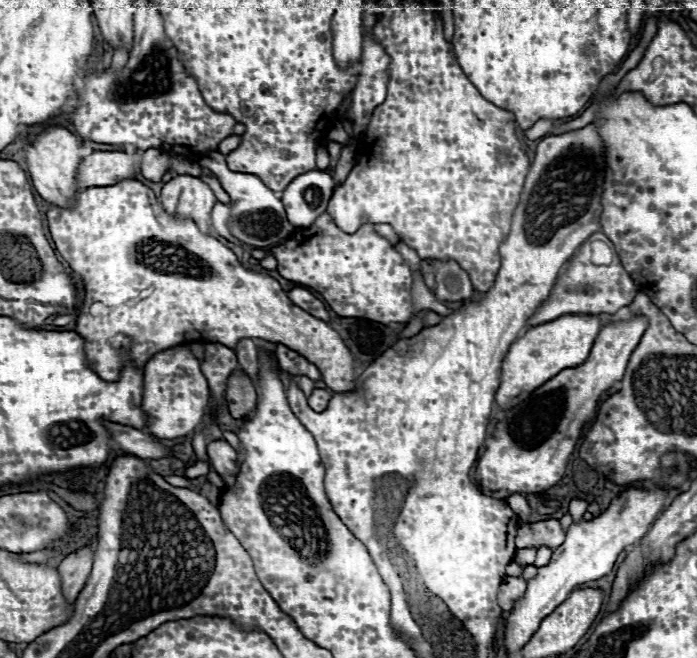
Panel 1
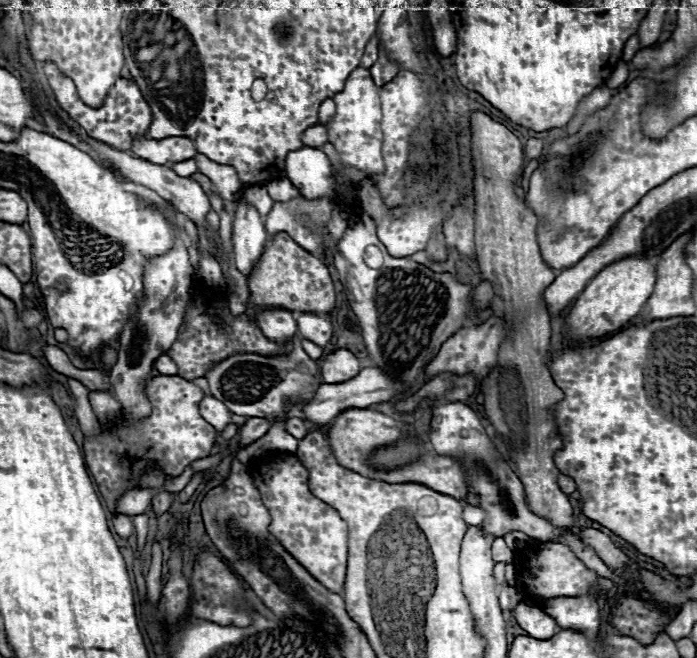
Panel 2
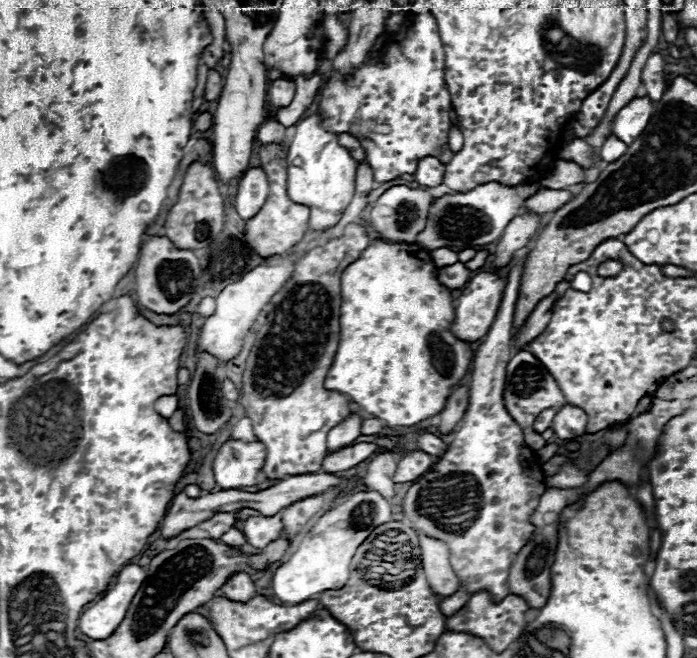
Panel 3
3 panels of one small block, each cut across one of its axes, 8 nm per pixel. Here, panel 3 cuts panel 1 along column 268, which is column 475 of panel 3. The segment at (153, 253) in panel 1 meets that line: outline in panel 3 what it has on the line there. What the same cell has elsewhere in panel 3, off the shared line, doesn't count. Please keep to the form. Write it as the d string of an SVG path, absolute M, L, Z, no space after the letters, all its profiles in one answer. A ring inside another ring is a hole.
M480 272L470 278L458 298L456 316L450 328L454 336L466 342L476 342L486 336L498 314L504 286L506 280L496 272Z

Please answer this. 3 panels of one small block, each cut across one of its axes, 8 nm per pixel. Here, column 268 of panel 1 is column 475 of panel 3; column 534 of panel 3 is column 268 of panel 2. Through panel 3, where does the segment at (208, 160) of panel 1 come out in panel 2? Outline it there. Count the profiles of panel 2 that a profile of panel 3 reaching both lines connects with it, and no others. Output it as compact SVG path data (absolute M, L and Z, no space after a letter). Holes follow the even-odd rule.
M280 178L280 180L272 180L268 186L268 194L272 196L274 202L286 202L290 198L296 198L300 192L292 186L292 182L288 178Z

